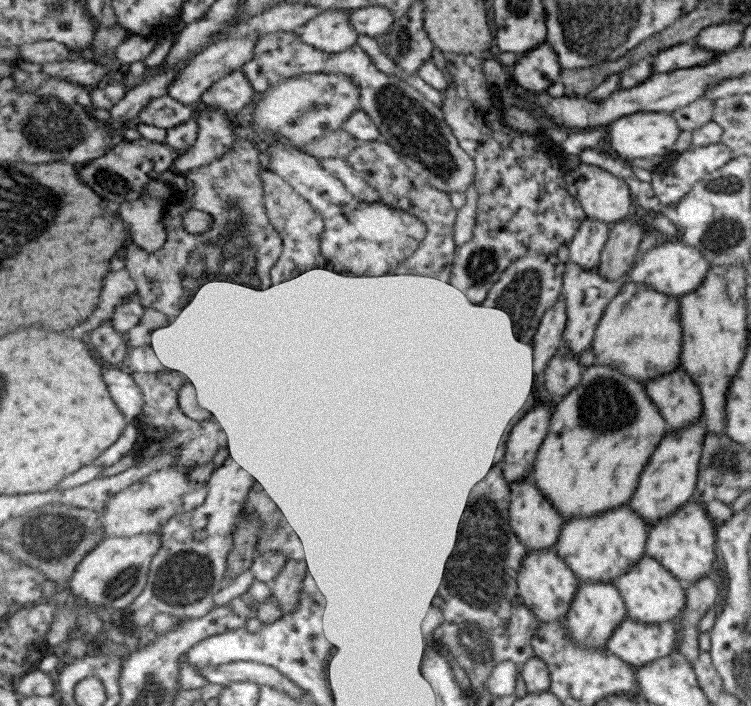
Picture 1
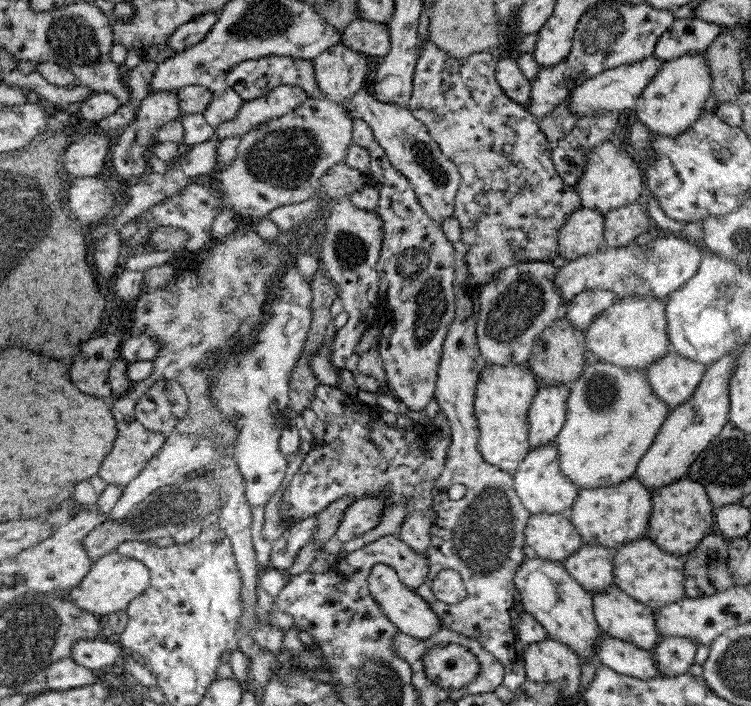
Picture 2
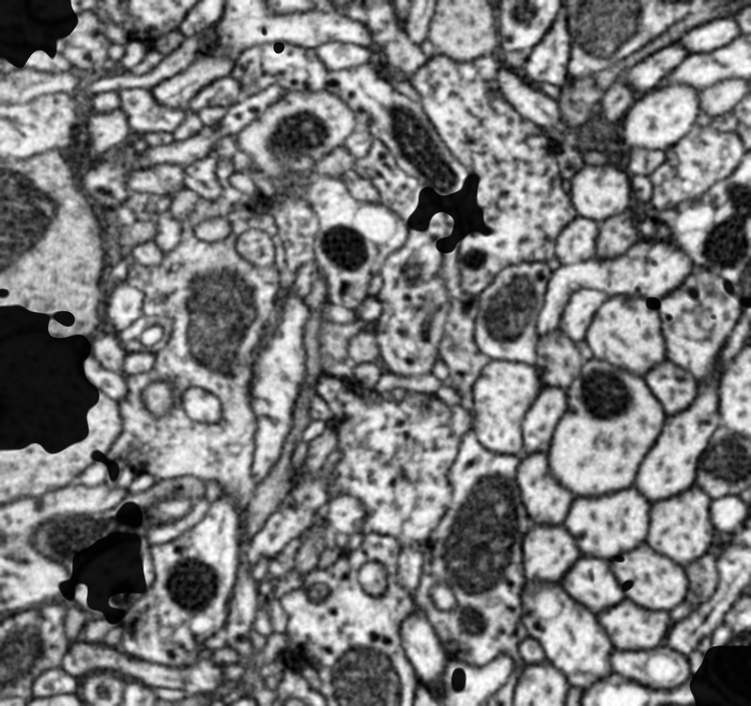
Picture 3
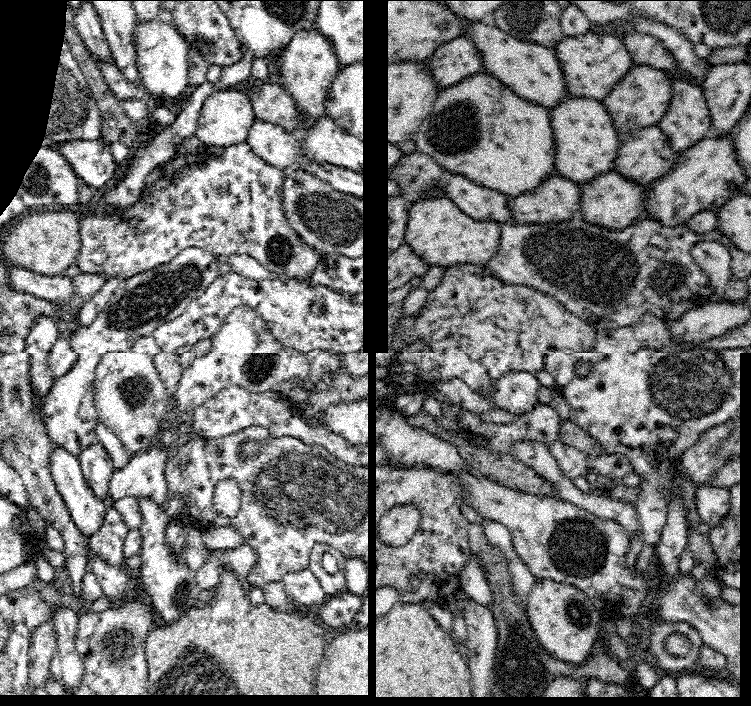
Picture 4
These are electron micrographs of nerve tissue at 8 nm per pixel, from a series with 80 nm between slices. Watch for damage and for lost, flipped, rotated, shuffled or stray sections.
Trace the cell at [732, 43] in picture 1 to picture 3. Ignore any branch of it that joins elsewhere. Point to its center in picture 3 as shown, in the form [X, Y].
[708, 38]

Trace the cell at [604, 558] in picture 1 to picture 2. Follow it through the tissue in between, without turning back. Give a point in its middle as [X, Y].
[609, 517]

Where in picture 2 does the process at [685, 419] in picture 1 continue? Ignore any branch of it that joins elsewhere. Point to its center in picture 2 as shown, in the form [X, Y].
[677, 379]

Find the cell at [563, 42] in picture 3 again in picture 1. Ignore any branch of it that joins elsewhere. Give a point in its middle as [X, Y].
[535, 72]

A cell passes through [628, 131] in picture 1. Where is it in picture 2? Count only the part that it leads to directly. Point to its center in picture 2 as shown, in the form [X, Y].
[668, 106]

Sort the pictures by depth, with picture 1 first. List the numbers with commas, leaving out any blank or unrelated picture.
1, 4, 3, 2

